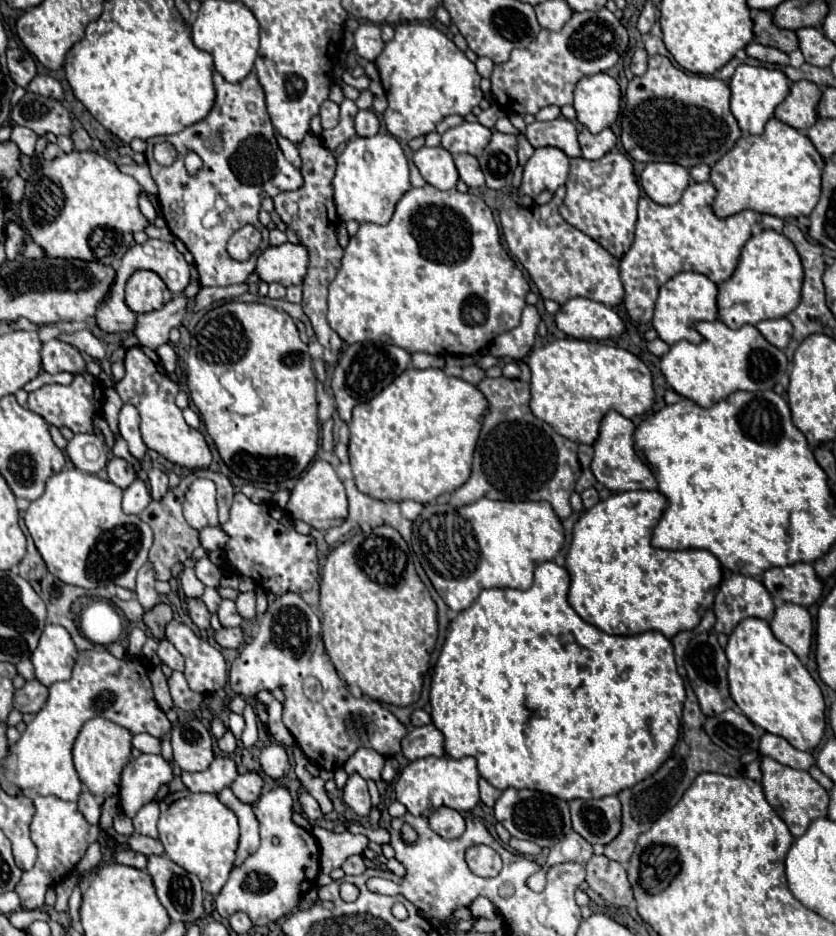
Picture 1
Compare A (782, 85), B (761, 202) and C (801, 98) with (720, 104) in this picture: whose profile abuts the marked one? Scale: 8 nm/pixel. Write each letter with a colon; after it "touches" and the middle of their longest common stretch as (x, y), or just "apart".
A: touches (730, 109)
B: touches (726, 151)
C: apart

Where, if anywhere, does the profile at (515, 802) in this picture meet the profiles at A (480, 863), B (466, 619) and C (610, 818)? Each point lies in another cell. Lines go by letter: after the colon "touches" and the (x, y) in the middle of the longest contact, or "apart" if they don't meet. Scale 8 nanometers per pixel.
A: apart
B: touches (536, 790)
C: touches (570, 815)

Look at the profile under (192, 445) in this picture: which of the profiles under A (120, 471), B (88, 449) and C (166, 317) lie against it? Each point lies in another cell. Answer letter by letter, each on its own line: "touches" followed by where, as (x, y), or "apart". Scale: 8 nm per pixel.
A: apart
B: apart
C: touches (147, 347)

